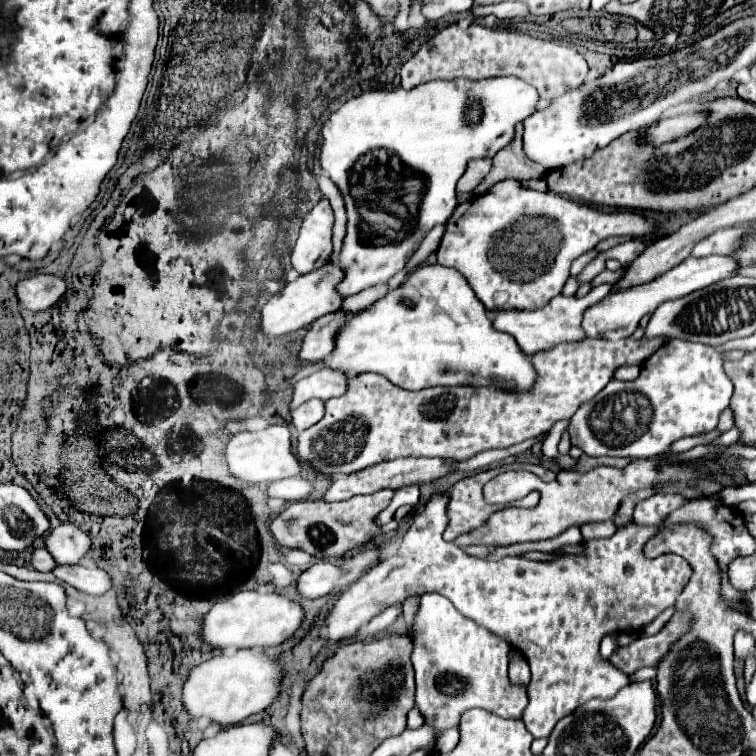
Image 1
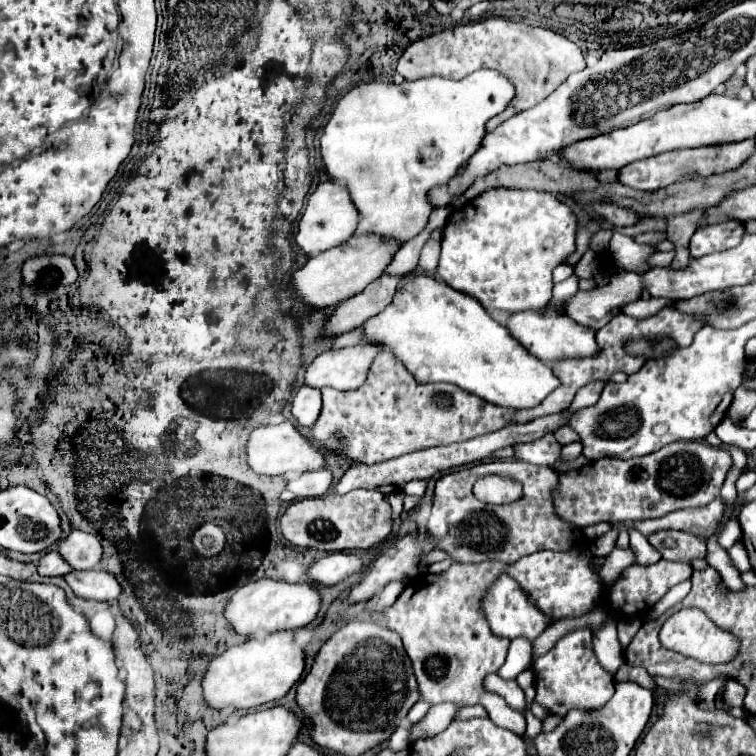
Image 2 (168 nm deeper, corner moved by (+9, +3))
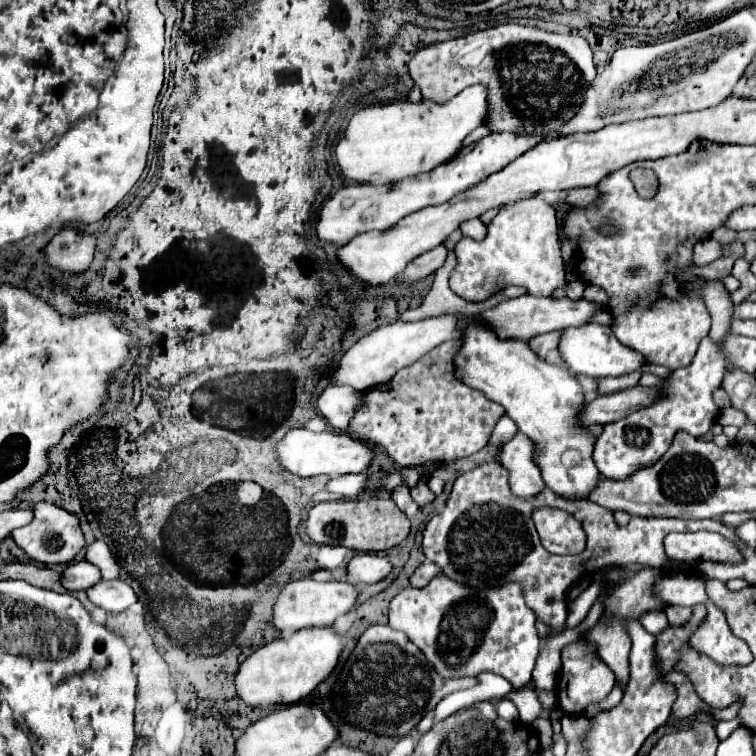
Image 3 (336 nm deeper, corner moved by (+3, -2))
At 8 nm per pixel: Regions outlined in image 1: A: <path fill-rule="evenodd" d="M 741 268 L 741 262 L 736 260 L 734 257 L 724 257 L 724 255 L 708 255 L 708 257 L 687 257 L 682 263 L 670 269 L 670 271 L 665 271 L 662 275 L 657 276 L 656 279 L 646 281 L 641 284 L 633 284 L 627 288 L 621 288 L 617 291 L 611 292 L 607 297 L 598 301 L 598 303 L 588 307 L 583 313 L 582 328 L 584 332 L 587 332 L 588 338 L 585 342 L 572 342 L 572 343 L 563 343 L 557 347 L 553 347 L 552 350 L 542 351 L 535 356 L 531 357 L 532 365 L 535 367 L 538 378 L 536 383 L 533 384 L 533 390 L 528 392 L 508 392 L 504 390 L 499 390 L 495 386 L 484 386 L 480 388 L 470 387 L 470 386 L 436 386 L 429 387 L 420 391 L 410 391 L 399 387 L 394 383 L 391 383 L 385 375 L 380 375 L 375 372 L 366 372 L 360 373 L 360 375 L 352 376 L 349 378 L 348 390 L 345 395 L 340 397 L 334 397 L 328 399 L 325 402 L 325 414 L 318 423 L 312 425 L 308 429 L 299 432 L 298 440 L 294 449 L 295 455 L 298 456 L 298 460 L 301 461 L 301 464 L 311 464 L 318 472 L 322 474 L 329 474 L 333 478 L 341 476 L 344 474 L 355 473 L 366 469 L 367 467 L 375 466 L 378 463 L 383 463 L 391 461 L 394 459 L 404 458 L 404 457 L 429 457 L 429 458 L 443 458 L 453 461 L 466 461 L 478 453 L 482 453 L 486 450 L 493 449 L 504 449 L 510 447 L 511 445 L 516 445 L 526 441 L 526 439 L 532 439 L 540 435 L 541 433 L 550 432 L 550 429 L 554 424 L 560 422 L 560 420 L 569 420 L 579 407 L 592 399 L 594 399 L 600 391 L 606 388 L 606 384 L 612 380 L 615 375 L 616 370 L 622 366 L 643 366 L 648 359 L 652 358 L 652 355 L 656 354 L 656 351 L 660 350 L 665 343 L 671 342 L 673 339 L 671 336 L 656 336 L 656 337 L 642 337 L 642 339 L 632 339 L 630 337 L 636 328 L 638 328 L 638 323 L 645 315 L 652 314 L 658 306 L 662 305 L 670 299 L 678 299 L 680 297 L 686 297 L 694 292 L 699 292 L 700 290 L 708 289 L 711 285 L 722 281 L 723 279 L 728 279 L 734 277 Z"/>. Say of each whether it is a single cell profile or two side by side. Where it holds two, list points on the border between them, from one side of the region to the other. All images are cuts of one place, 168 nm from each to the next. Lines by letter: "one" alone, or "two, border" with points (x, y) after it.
A: two, border (629, 337), (626, 336), (619, 339), (588, 338)

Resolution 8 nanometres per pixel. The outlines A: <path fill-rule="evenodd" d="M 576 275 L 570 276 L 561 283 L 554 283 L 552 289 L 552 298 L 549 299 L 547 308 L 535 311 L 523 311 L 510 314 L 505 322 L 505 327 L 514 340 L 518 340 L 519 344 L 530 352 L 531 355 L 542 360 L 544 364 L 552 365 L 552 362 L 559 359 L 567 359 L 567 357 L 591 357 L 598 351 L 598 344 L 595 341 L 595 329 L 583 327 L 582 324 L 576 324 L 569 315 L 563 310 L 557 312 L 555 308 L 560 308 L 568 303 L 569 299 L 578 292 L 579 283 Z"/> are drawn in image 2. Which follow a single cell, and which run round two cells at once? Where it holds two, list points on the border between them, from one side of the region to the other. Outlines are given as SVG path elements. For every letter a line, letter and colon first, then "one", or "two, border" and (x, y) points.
A: one

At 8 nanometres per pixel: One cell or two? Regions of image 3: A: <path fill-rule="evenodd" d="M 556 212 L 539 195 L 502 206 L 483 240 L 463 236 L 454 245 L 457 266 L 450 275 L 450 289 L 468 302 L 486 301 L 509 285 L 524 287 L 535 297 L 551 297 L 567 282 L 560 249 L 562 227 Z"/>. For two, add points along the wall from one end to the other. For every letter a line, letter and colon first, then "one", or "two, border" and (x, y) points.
A: one

